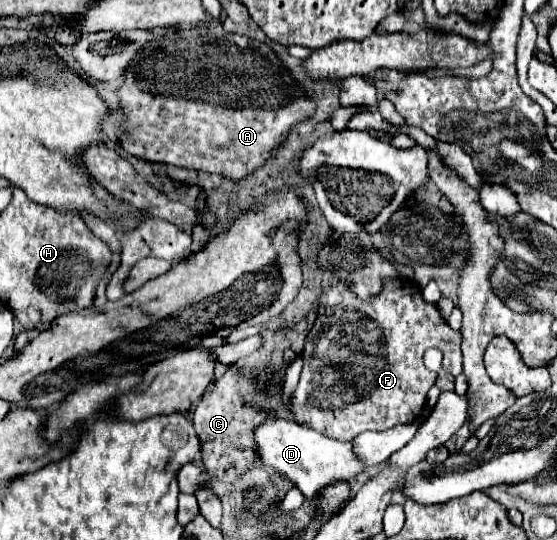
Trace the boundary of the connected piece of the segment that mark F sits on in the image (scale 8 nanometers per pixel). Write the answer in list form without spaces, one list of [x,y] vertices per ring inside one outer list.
[[[398,278],[398,280],[388,280],[384,284],[384,290],[378,298],[374,298],[372,302],[362,302],[358,300],[350,288],[344,284],[344,282],[338,282],[334,286],[328,286],[320,298],[320,308],[318,308],[318,318],[312,326],[312,330],[308,332],[306,336],[306,344],[304,344],[304,368],[302,368],[302,374],[300,374],[300,382],[296,386],[296,392],[290,400],[292,408],[294,408],[294,422],[300,424],[300,426],[308,426],[308,428],[314,428],[318,430],[320,434],[324,436],[330,436],[330,438],[336,438],[340,442],[348,442],[348,440],[354,440],[358,434],[366,432],[366,430],[388,430],[396,424],[408,424],[408,422],[416,422],[422,414],[422,408],[426,406],[426,394],[428,390],[434,386],[436,382],[436,372],[430,372],[424,362],[422,362],[422,356],[428,348],[438,348],[442,350],[444,354],[444,362],[442,362],[442,368],[454,376],[458,376],[462,372],[462,350],[460,350],[460,332],[452,330],[442,318],[440,318],[440,312],[434,304],[428,304],[422,300],[422,294],[420,294],[420,288],[412,282],[412,280],[406,280],[406,278]]]

